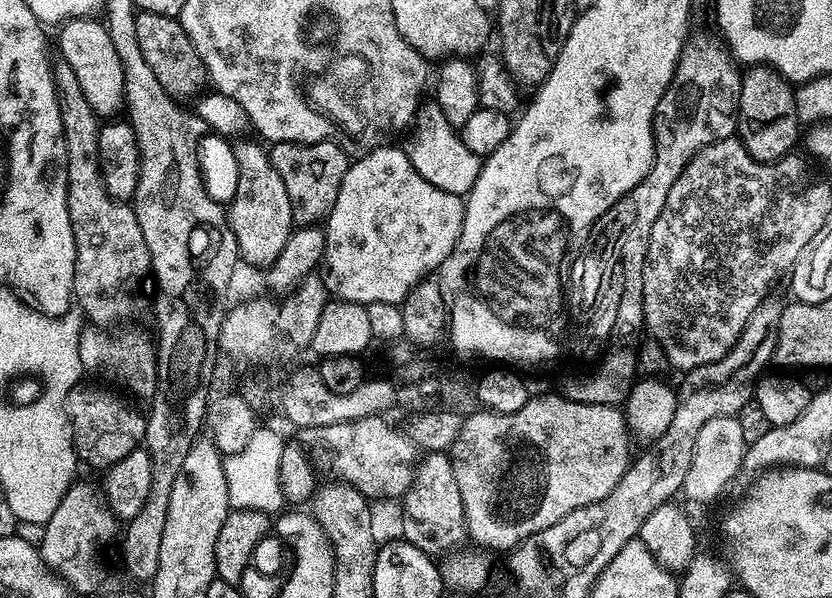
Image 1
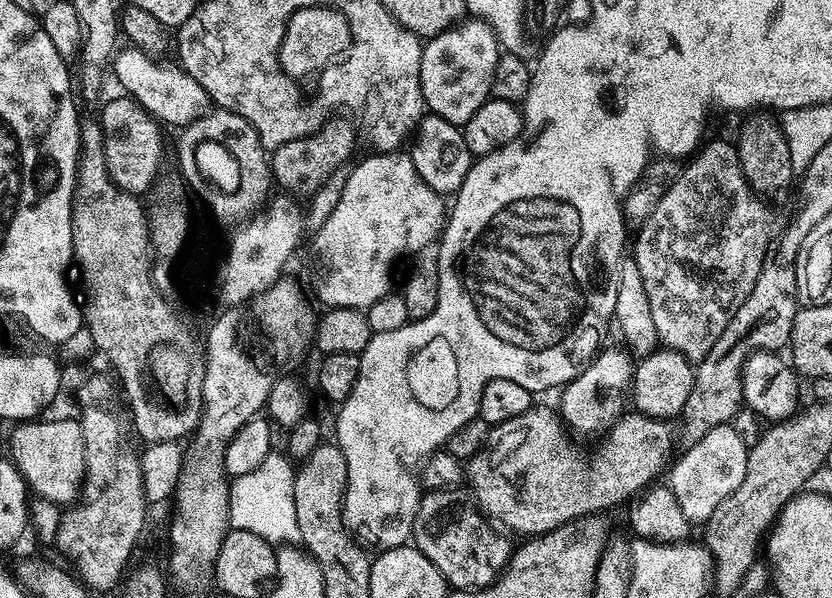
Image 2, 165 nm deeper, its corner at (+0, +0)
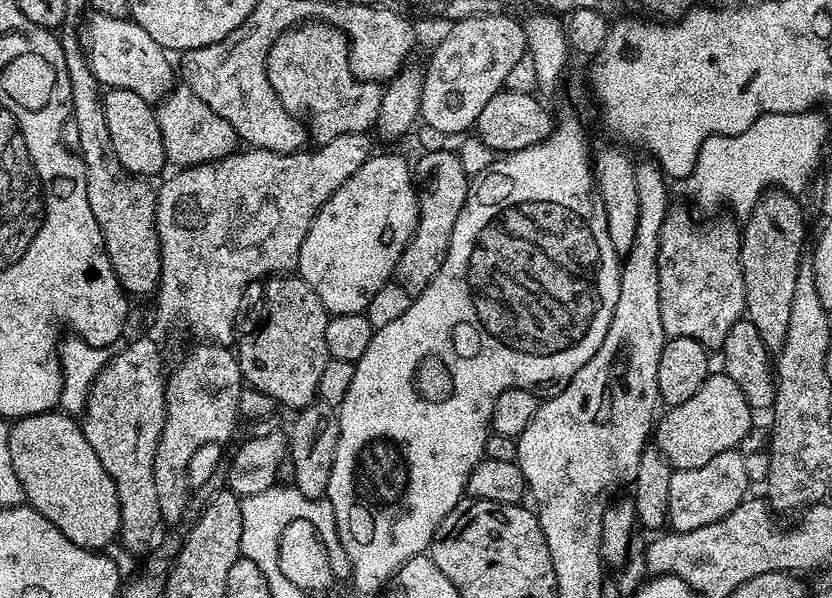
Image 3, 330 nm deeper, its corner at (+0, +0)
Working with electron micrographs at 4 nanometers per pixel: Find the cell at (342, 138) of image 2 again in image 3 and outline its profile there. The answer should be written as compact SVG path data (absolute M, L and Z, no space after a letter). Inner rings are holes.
M327 22L297 24L295 28L283 32L270 46L266 58L266 78L270 78L270 86L274 86L274 94L278 94L282 106L286 106L290 115L304 121L311 139L316 139L313 141L323 142L338 138L338 134L367 133L375 129L384 89L379 83L356 79L348 61L349 51L348 37L337 25Z

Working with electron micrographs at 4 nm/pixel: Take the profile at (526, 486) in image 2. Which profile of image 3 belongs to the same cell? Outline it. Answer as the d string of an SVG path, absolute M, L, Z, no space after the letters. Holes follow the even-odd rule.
M723 370L713 371L686 402L669 407L665 412L665 416L663 413L654 424L654 446L676 470L694 470L698 466L706 466L706 462L710 462L710 458L718 458L718 454L739 449L740 443L754 428L754 409L748 405L746 394L738 390L738 382Z

